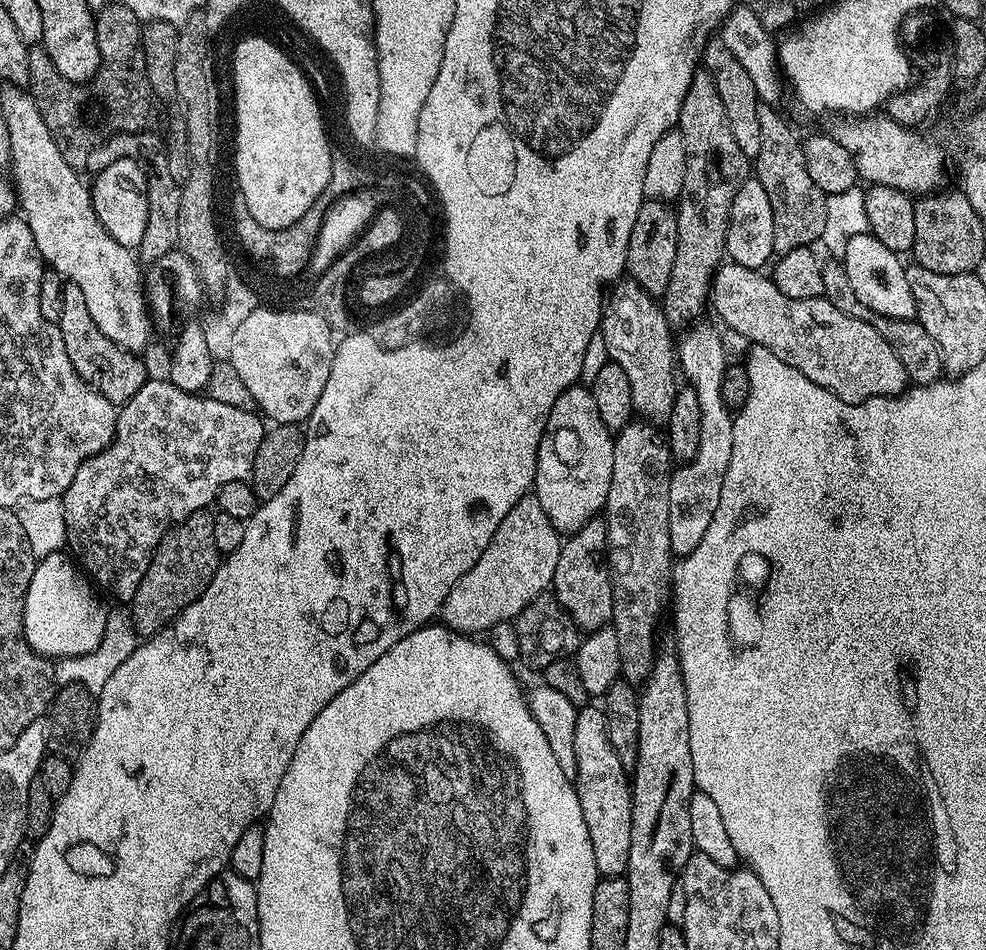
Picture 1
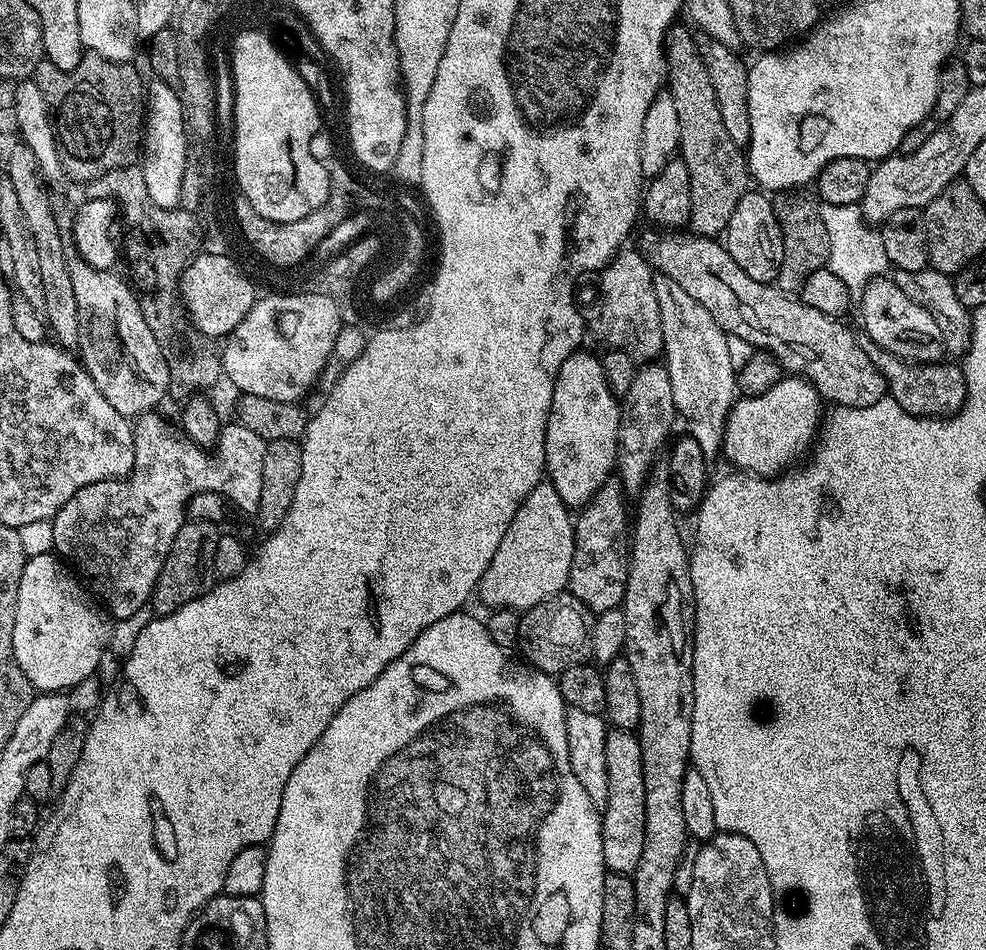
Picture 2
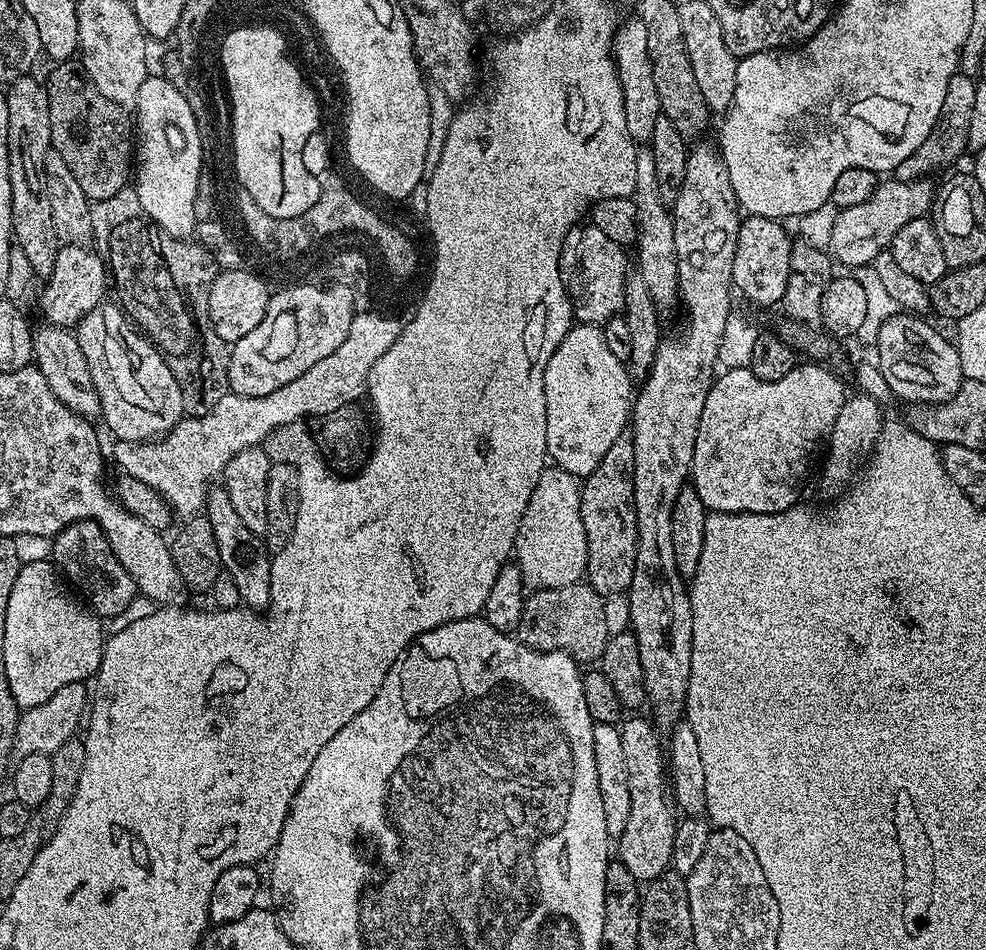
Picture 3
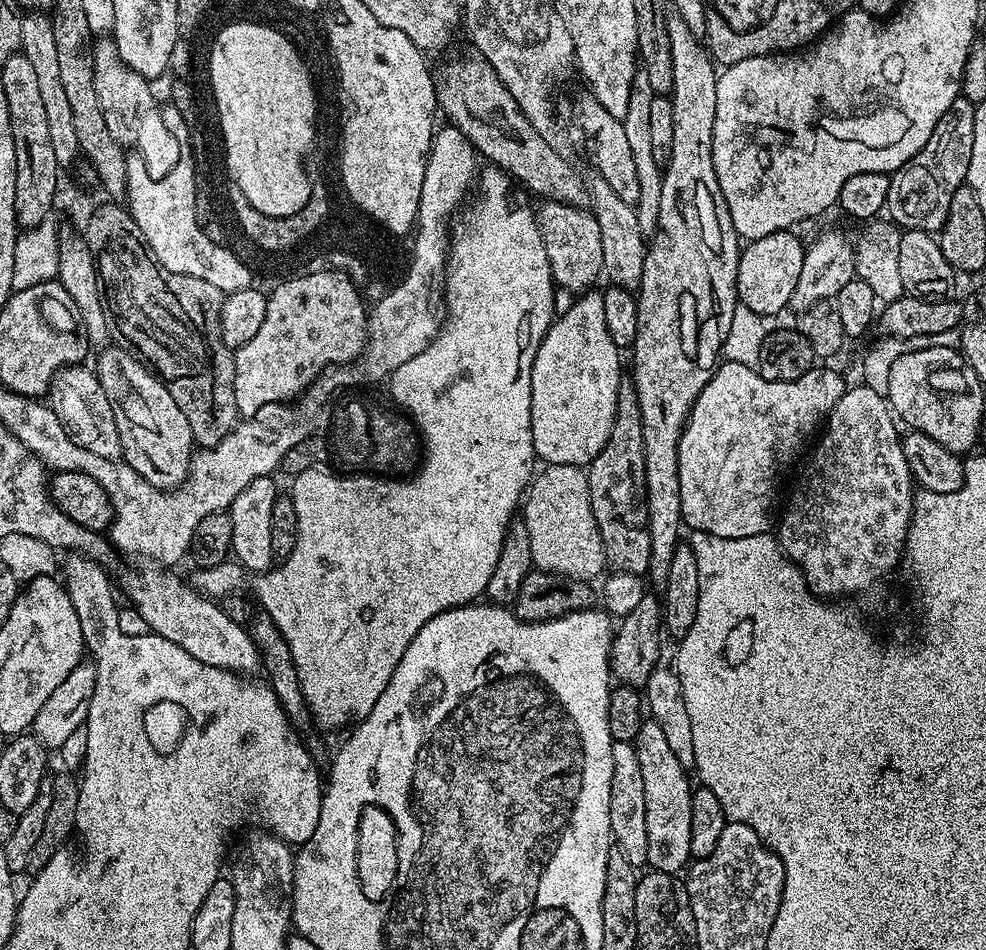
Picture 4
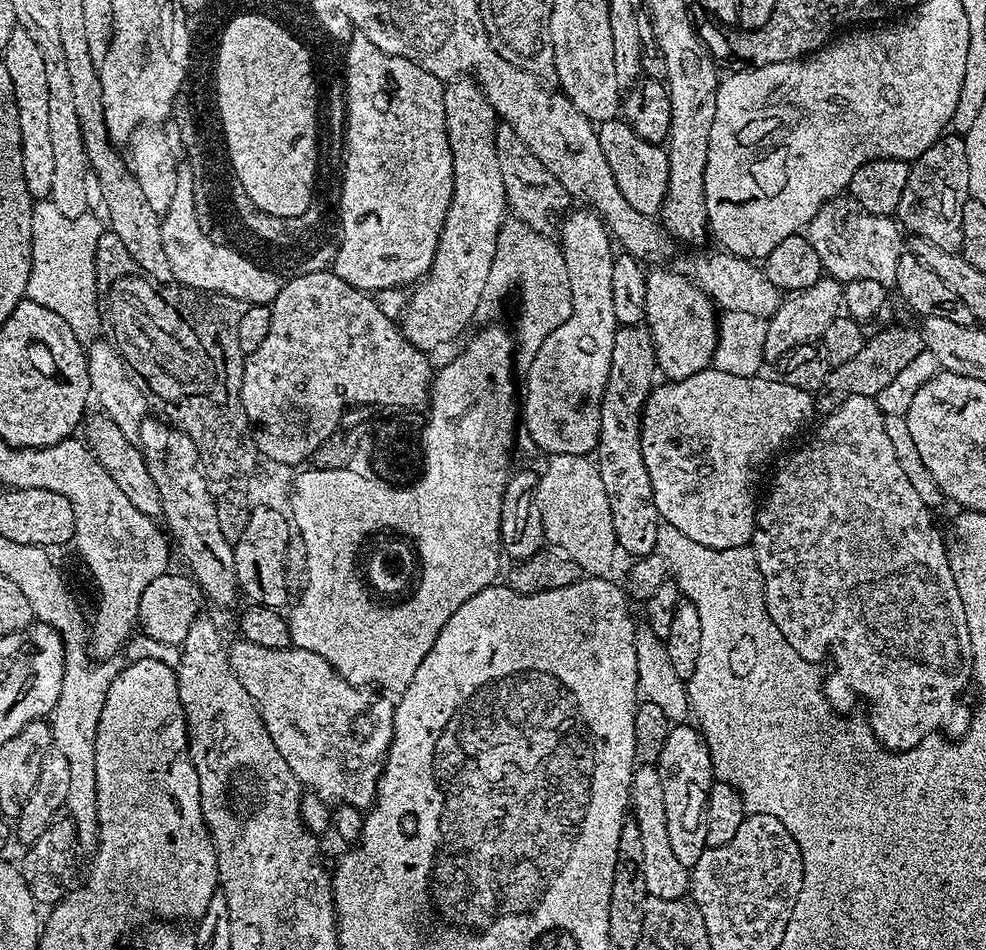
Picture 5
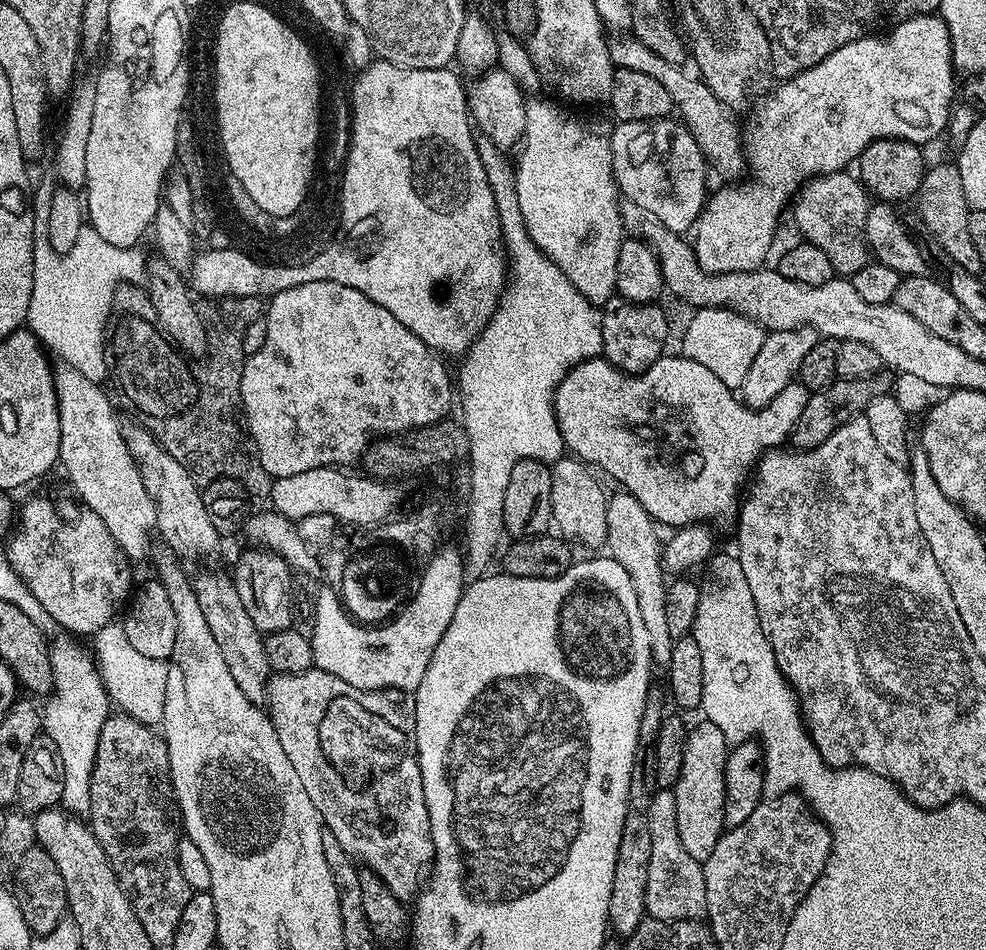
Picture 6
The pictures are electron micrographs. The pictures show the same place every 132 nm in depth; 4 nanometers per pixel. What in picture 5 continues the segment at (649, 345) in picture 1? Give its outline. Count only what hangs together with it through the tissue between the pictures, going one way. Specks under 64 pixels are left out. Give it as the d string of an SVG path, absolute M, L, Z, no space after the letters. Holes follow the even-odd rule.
M501 123L496 129L496 153L502 186L506 186L508 207L515 219L526 222L531 228L544 230L556 215L559 217L569 211L570 197L566 186L562 186L562 182L558 182L558 178L554 178L554 174L530 154L530 146L526 146L508 124Z

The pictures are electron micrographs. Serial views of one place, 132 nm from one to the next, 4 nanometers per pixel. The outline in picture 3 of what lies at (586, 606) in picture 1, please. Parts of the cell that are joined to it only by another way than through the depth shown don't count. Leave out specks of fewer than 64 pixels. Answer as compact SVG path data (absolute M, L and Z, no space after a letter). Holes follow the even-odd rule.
M625 430L614 446L606 450L602 462L589 476L583 477L580 489L582 526L586 526L588 571L586 582L599 596L627 593L634 578L634 562L638 546L638 522L634 506L634 438Z

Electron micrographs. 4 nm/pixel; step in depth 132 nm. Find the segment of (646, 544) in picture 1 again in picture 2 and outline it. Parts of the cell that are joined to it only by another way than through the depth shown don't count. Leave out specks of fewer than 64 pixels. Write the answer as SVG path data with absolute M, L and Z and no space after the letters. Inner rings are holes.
M660 362L641 363L634 374L634 382L630 382L630 390L626 390L626 394L620 400L616 443L615 471L618 473L620 483L629 493L639 493L644 487L657 463L656 455L659 454L660 447L662 452L669 439L668 431L672 428L672 419L675 421L677 416L674 390L670 390L670 374L667 367ZM664 439L666 439L665 444Z

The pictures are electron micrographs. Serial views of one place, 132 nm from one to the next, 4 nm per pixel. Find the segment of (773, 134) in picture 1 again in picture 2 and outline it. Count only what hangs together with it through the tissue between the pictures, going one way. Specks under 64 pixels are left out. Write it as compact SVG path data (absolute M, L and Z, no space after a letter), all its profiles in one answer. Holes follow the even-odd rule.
M800 190L781 192L772 200L772 208L780 223L782 242L782 266L774 281L775 287L789 294L799 293L806 278L819 268L825 267L830 254L830 238L826 234L826 226L820 217L821 205L811 195L803 196Z

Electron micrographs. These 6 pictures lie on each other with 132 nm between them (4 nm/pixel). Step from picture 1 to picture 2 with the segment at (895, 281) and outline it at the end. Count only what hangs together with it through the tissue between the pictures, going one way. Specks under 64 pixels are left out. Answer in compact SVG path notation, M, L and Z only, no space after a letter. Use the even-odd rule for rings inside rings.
M873 278L859 293L860 320L864 323L863 335L874 338L882 350L917 364L931 364L945 355L944 339L938 330L938 322L914 298L910 298L900 285L890 278Z

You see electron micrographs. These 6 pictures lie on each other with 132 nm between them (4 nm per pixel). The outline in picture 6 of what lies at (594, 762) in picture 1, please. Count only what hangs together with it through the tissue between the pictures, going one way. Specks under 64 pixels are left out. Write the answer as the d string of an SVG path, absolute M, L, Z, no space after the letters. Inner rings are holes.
M706 718L687 729L684 753L680 763L680 776L676 779L676 813L678 814L678 838L682 838L682 850L690 858L701 862L708 860L718 846L726 829L723 822L724 771L730 745L728 739Z

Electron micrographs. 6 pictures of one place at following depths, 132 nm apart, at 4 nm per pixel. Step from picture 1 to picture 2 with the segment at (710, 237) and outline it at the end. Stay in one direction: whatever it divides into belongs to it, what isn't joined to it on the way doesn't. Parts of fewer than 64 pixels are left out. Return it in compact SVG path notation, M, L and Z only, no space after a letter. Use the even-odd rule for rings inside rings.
M681 22L673 23L664 37L664 50L668 61L666 73L666 91L674 98L674 106L678 113L678 130L680 131L679 159L686 162L690 170L690 218L688 224L697 236L719 237L728 229L730 214L734 214L734 206L743 198L750 188L748 162L745 153L730 138L726 126L722 122L722 114L718 111L718 98L714 98L714 84L710 82L710 74L706 70L706 62L702 62L702 54L698 54L696 36L688 33L689 25Z

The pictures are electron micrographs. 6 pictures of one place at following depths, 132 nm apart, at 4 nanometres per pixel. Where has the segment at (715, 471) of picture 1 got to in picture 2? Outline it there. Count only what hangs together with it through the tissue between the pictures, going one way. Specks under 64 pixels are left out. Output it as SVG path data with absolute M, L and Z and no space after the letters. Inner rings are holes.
M657 275L654 295L658 298L658 314L662 318L663 363L670 374L670 390L674 390L674 406L679 419L688 423L687 435L702 446L702 454L710 462L721 455L724 447L724 427L728 414L738 399L736 368L730 366L726 346L728 333L710 318L706 306L698 306L678 282L669 276Z

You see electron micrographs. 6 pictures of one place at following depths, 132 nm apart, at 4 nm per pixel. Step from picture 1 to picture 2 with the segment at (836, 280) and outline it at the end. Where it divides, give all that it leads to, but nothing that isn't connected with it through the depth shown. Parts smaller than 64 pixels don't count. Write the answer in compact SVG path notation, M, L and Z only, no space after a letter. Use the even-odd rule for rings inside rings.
M866 335L859 337L860 348L874 362L874 366L884 375L884 383L890 398L902 406L912 416L947 418L959 412L964 404L964 374L959 367L945 362L917 364L904 360L901 356L882 350L874 338Z

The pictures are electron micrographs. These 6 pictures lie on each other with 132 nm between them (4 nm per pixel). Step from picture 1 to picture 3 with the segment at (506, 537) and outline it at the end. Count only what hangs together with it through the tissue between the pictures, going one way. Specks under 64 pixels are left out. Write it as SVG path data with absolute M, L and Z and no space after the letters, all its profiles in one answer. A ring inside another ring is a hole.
M545 466L542 470L538 478L538 486L534 486L534 494L530 494L530 502L526 502L526 510L518 526L514 549L515 563L524 575L525 585L529 589L570 586L579 584L585 579L588 571L588 551L586 550L586 526L582 526L580 513L581 487L581 481L566 470L555 466Z

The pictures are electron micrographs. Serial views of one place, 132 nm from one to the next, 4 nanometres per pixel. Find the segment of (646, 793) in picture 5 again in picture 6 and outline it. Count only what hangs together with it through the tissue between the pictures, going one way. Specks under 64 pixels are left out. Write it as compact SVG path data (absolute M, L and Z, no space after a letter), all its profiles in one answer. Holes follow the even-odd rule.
M656 790L648 807L650 822L650 870L646 874L645 913L654 920L705 919L706 882L701 861L690 858L682 850L682 838L678 838L678 814L676 793L672 790Z

